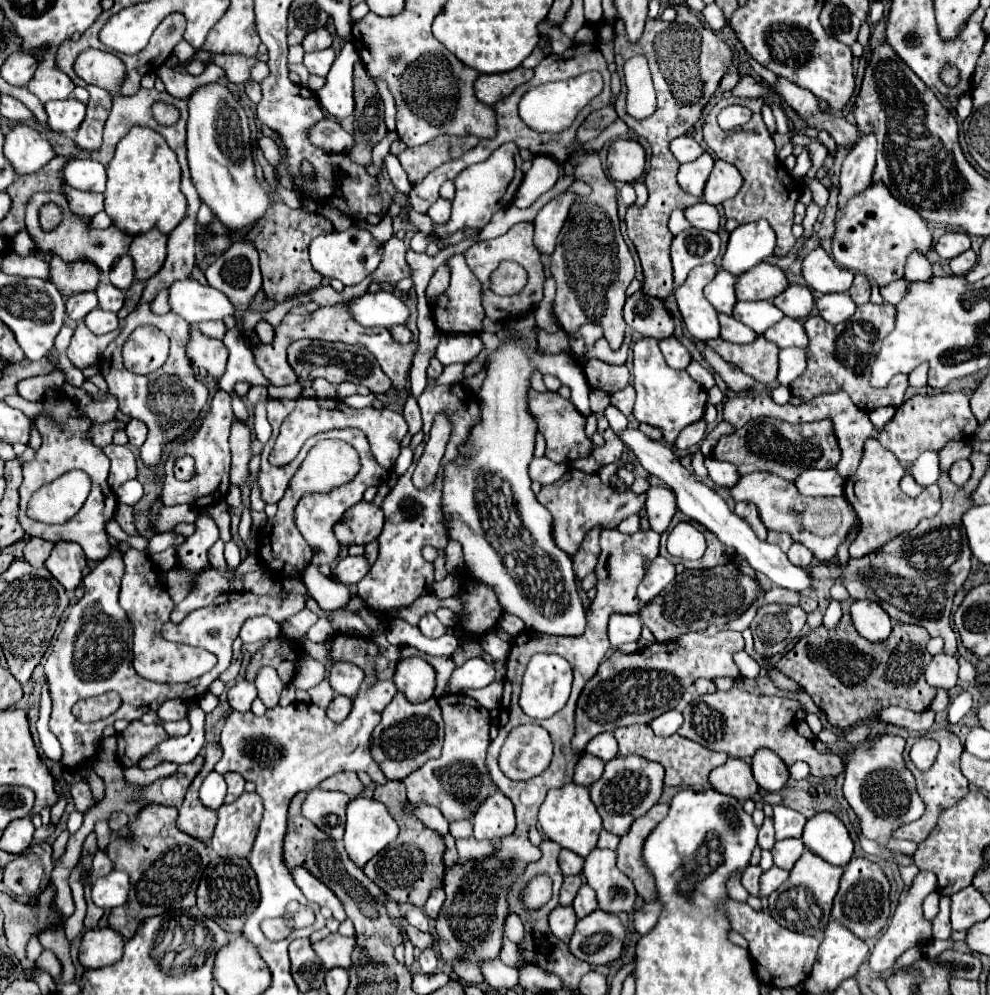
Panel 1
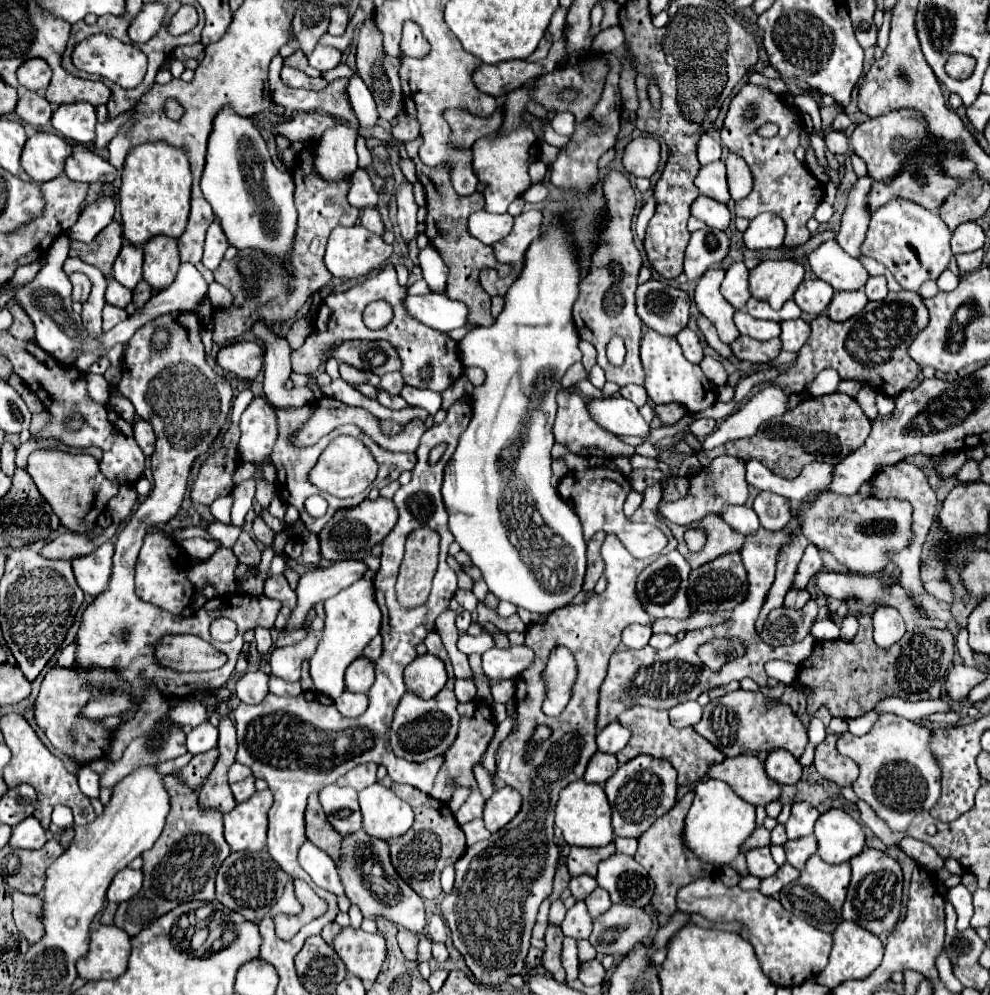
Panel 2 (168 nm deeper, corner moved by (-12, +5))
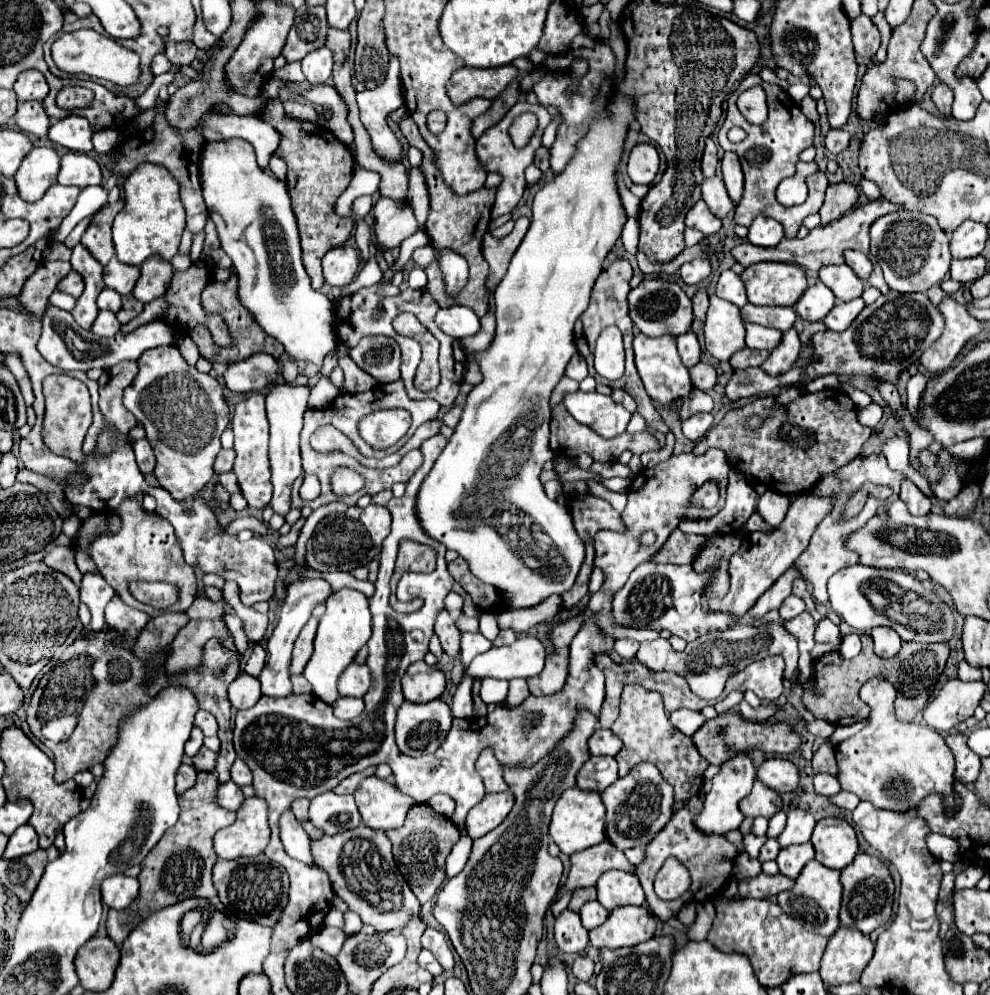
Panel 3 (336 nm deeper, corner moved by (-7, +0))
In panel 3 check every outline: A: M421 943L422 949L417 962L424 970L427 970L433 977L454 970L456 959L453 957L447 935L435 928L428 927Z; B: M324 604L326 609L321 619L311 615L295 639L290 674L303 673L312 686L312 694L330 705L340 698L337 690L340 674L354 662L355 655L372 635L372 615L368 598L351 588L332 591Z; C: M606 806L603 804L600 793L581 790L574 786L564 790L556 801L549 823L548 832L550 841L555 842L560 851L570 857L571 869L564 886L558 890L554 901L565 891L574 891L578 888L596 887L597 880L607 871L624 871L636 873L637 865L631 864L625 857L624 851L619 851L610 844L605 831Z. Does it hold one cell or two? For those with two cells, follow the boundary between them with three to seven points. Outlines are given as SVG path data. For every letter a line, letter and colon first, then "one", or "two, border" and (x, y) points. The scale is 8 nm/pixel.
A: two, border (422, 948), (425, 947), (434, 956), (445, 972)
B: two, border (318, 620), (313, 638), (313, 650), (302, 669), (303, 672)
C: two, border (606, 839), (602, 839), (595, 845), (580, 849), (569, 856)

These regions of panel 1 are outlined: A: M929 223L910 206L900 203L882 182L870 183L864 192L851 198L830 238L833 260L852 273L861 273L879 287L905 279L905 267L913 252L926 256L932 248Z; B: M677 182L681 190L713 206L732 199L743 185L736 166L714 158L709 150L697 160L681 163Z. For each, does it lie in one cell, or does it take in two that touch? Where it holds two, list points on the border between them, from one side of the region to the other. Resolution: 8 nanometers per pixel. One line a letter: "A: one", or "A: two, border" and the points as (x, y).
A: one
B: two, border (715, 158), (703, 187), (702, 199)

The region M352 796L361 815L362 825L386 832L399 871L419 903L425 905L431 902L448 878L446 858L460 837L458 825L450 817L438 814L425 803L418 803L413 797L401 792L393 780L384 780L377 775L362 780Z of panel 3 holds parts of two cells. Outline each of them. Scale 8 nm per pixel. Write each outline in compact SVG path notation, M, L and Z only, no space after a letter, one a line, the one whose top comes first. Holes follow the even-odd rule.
M372 775L362 780L353 793L362 825L386 832L401 828L416 799L397 788L393 780Z
M418 803L409 810L401 828L386 831L386 836L392 843L392 854L399 871L419 903L425 905L431 902L448 878L446 858L460 837L458 825L454 824L450 817L438 814L425 803Z

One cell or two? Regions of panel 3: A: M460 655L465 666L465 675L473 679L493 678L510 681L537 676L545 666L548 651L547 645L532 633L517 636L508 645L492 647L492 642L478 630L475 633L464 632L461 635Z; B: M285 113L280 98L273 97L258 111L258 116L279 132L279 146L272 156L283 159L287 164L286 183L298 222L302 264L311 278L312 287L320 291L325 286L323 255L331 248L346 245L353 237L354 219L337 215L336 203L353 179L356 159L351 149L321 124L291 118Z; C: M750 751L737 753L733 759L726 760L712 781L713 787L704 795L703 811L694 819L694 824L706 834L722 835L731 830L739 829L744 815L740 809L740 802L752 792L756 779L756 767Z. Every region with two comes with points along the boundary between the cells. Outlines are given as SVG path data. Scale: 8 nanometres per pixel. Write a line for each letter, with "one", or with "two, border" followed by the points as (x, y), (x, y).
A: two, border (492, 647), (478, 654), (465, 668)
B: one
C: one

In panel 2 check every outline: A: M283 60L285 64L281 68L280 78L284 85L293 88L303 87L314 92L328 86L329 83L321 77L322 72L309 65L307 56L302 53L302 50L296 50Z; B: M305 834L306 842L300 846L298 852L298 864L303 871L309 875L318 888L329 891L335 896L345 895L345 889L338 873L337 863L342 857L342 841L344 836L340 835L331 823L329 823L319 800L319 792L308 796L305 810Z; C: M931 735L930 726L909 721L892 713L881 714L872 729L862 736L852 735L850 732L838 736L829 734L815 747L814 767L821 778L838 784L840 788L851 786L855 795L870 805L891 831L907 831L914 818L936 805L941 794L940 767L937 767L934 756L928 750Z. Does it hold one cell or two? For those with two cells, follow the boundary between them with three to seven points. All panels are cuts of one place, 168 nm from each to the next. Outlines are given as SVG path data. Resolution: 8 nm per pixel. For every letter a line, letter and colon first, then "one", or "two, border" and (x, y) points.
A: two, border (285, 64), (294, 66), (312, 77), (320, 77)
B: two, border (306, 840), (321, 848), (336, 864)
C: two, border (837, 736), (835, 748), (841, 754), (851, 758), (859, 768), (859, 772), (851, 786)

